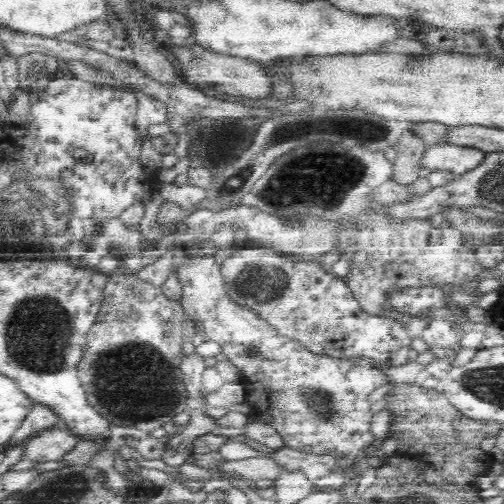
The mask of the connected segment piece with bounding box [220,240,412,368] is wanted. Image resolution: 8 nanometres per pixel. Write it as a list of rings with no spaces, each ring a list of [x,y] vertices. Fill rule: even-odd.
[[[242,240],[231,256],[221,263],[220,270],[223,274],[225,297],[230,298],[235,305],[256,313],[256,316],[266,321],[278,334],[301,342],[310,352],[345,361],[366,358],[380,364],[382,368],[396,368],[409,362],[412,333],[394,320],[364,312],[348,285],[341,278],[335,277],[323,260],[310,258],[306,261],[301,257],[274,250],[271,246]]]

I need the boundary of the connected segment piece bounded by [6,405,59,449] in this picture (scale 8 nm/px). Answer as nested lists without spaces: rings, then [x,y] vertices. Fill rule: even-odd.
[[[34,405],[27,418],[20,424],[15,434],[10,438],[6,448],[24,446],[30,439],[37,437],[44,431],[53,429],[59,419],[48,408]]]

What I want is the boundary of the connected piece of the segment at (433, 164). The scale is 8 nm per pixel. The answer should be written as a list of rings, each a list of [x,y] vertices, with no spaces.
[[[444,143],[428,146],[418,166],[430,172],[448,171],[457,176],[476,168],[484,156],[485,153],[476,149]]]

